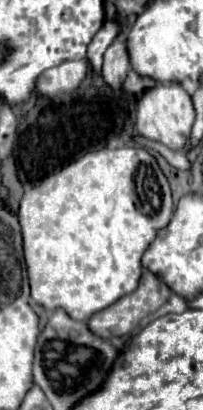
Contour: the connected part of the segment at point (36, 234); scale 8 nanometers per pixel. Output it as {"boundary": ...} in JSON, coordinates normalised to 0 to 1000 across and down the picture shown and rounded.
{"boundary":[[[700,359],[502,363],[355,393],[296,422],[227,432],[118,471],[89,539],[108,554],[118,637],[158,729],[217,754],[325,754],[374,783],[433,783],[591,724],[670,710],[700,671],[700,622],[768,568],[847,534],[857,500],[837,451],[759,383]]]}

